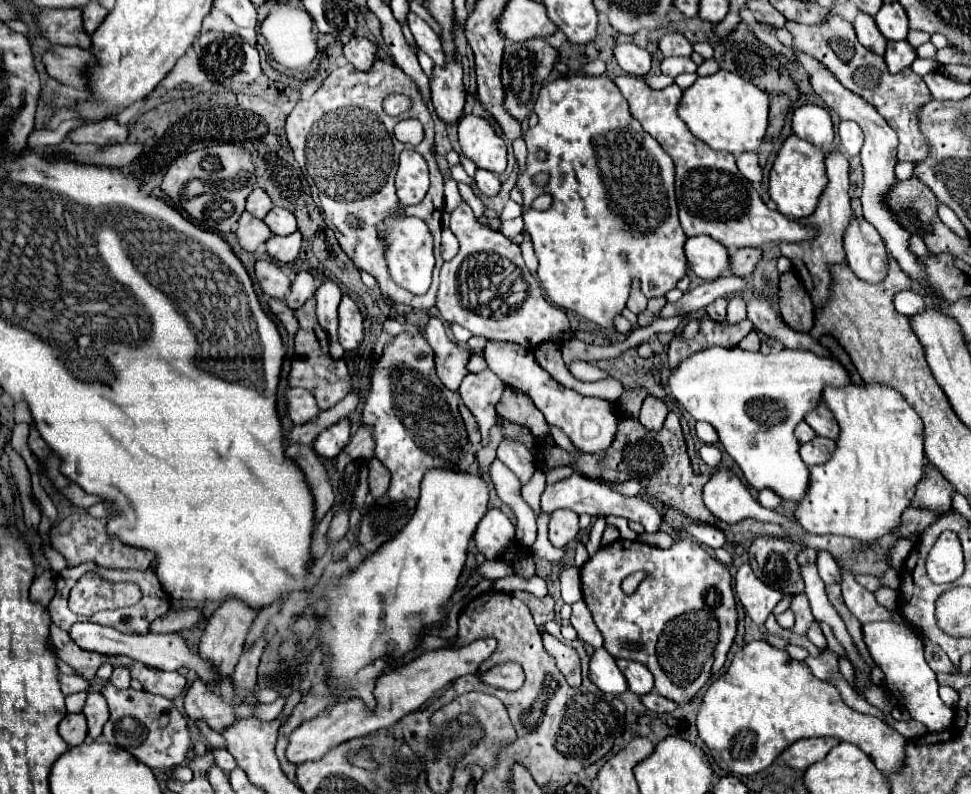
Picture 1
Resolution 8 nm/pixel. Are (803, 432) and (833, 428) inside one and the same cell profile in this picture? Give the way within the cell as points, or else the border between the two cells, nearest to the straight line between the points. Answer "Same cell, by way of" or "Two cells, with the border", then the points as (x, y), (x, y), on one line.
Two cells, with the border (804, 420), (805, 423), (807, 423), (807, 425), (810, 425), (811, 429), (815, 431), (816, 436)

